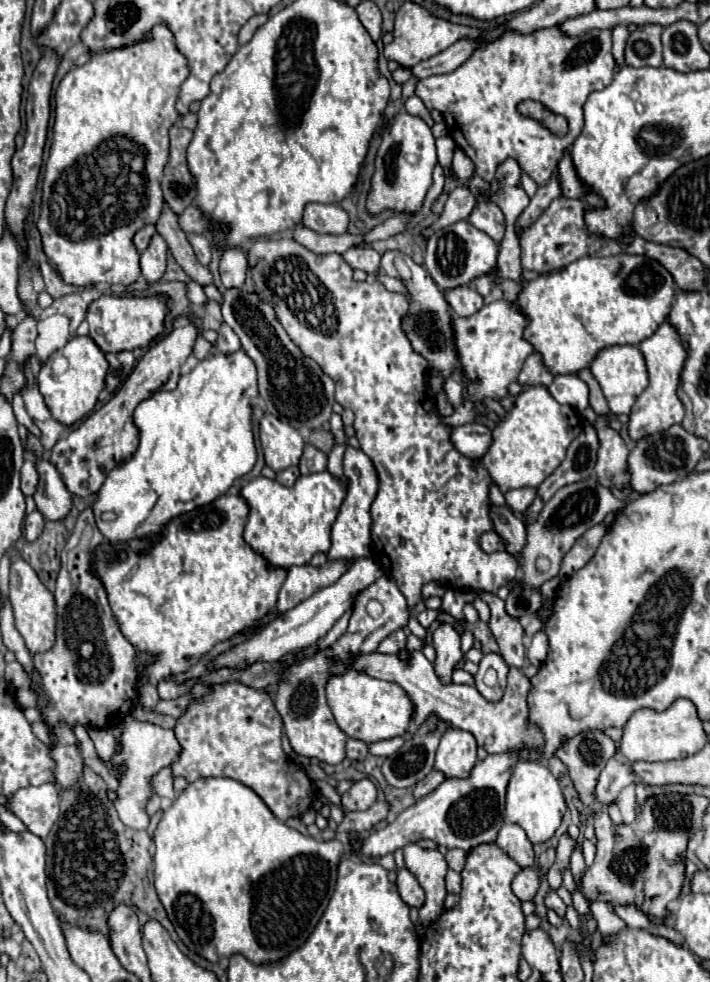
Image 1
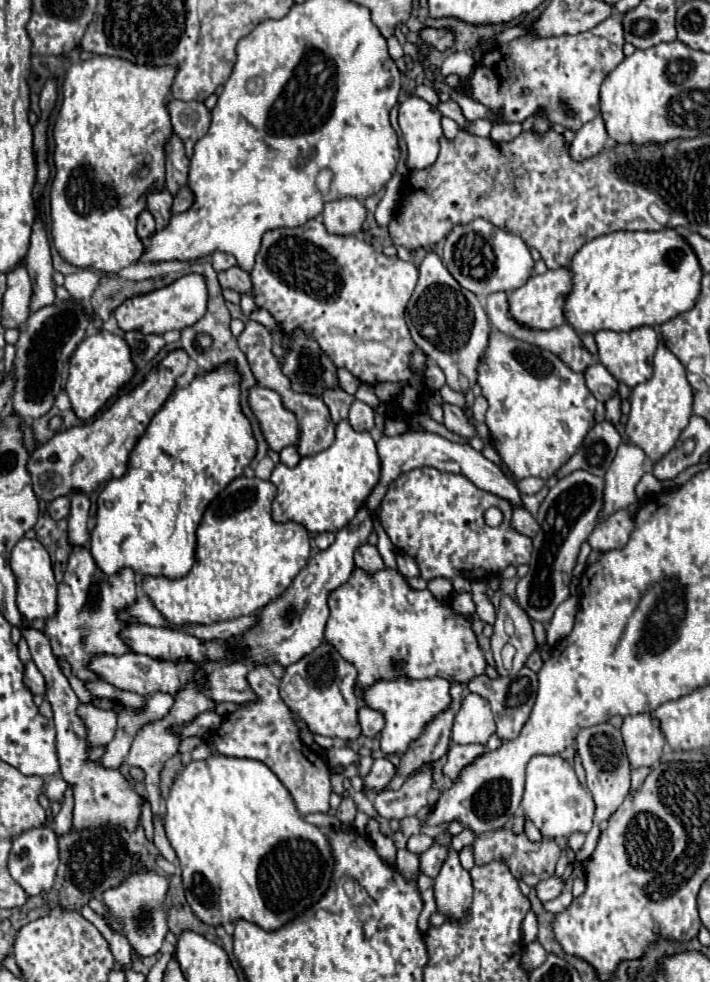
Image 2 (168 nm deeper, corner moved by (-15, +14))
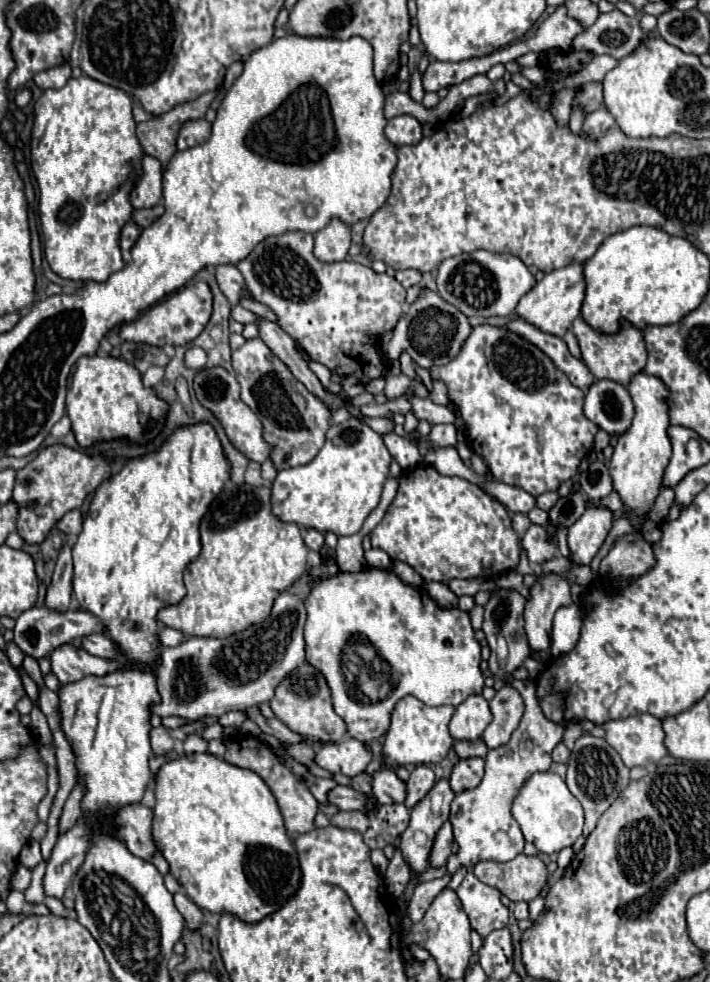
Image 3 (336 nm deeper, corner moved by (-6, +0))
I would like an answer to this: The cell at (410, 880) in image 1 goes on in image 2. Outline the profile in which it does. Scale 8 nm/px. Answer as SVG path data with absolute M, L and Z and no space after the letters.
M441 833L441 835L437 837L435 845L419 857L419 859L421 859L421 873L423 873L423 875L427 875L427 877L431 877L431 879L437 877L437 873L439 873L443 861L445 861L445 857L447 857L449 841L451 841L451 837L449 837L447 833Z

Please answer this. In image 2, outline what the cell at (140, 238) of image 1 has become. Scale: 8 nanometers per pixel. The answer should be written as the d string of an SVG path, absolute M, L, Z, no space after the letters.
M143 211L141 215L139 215L139 221L137 221L137 235L139 235L139 239L147 239L147 237L151 237L155 233L155 219L151 217L151 213L149 211Z

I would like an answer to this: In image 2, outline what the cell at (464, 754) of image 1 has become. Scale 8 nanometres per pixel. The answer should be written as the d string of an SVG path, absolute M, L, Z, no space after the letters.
M469 693L463 699L463 705L455 717L453 743L487 745L493 733L495 733L495 721L491 707L487 705L487 699Z

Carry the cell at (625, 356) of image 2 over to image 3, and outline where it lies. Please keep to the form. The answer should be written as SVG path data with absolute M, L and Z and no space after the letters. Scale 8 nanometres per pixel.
M580 315L574 319L572 323L572 333L576 335L580 349L582 349L582 359L586 363L586 367L592 371L592 375L596 379L612 379L616 383L628 385L630 379L640 373L646 365L646 345L644 345L644 337L642 331L636 329L634 325L630 325L626 319L620 319L620 331L604 335L596 329L592 329Z

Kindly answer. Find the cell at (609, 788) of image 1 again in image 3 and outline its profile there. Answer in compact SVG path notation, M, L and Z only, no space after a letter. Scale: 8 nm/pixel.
M640 713L626 719L612 719L602 727L606 731L606 741L620 753L628 767L648 767L668 755L662 721L654 715Z

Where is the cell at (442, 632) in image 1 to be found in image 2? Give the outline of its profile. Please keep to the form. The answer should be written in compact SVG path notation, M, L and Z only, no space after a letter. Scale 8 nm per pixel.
M451 679L449 683L451 683L451 691L449 691L451 693L451 705L445 711L441 711L435 719L431 719L425 725L423 733L415 741L411 741L409 749L403 753L403 755L411 757L409 761L401 759L401 765L397 769L397 773L403 779L409 777L411 773L415 773L417 769L421 769L423 765L431 765L437 759L441 759L451 745L453 719L459 713L459 707L463 703L463 683L459 683L455 679Z

